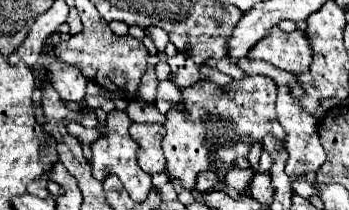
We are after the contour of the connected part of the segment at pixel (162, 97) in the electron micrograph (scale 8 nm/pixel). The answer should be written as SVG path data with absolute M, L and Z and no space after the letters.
M159 81L159 85L157 85L155 109L157 109L159 113L167 113L173 105L177 105L177 101L181 101L179 89L177 89L171 81Z

